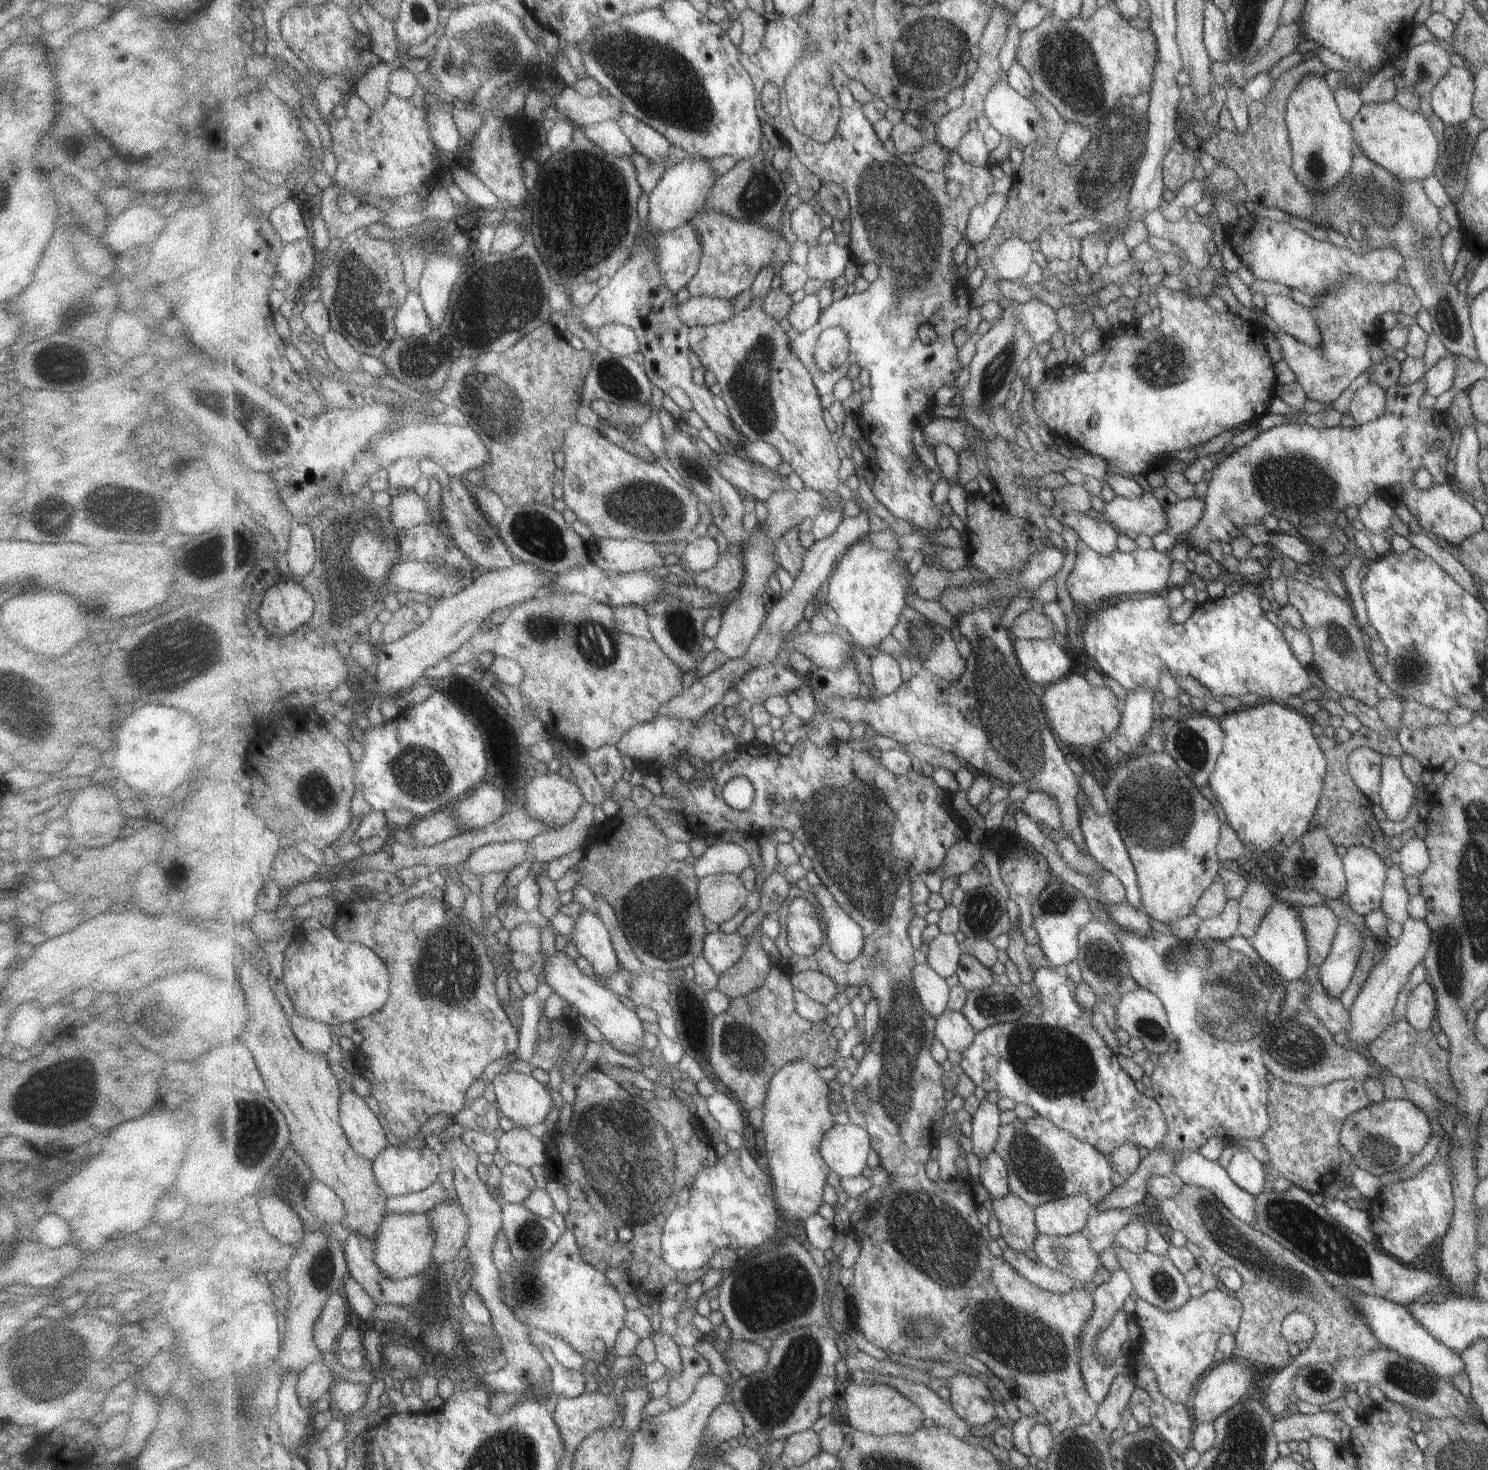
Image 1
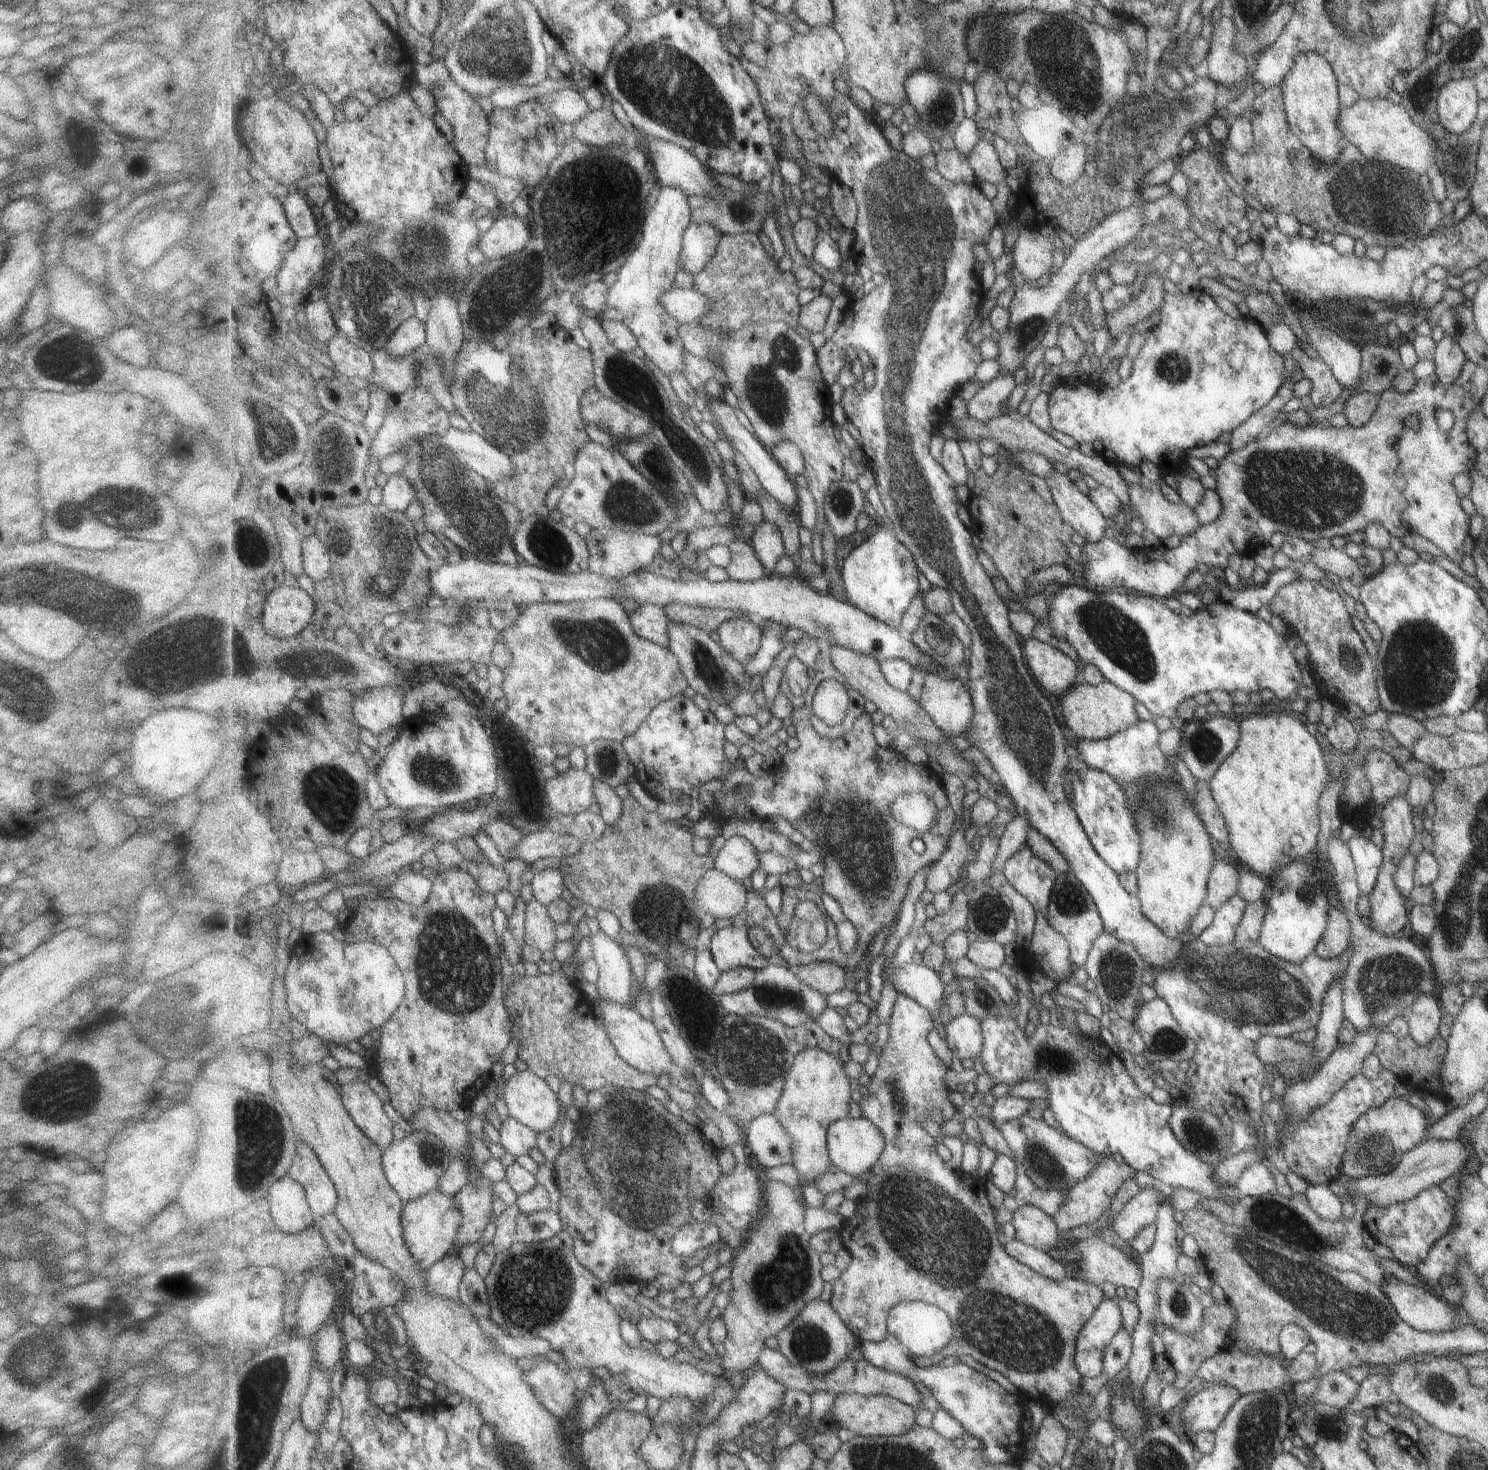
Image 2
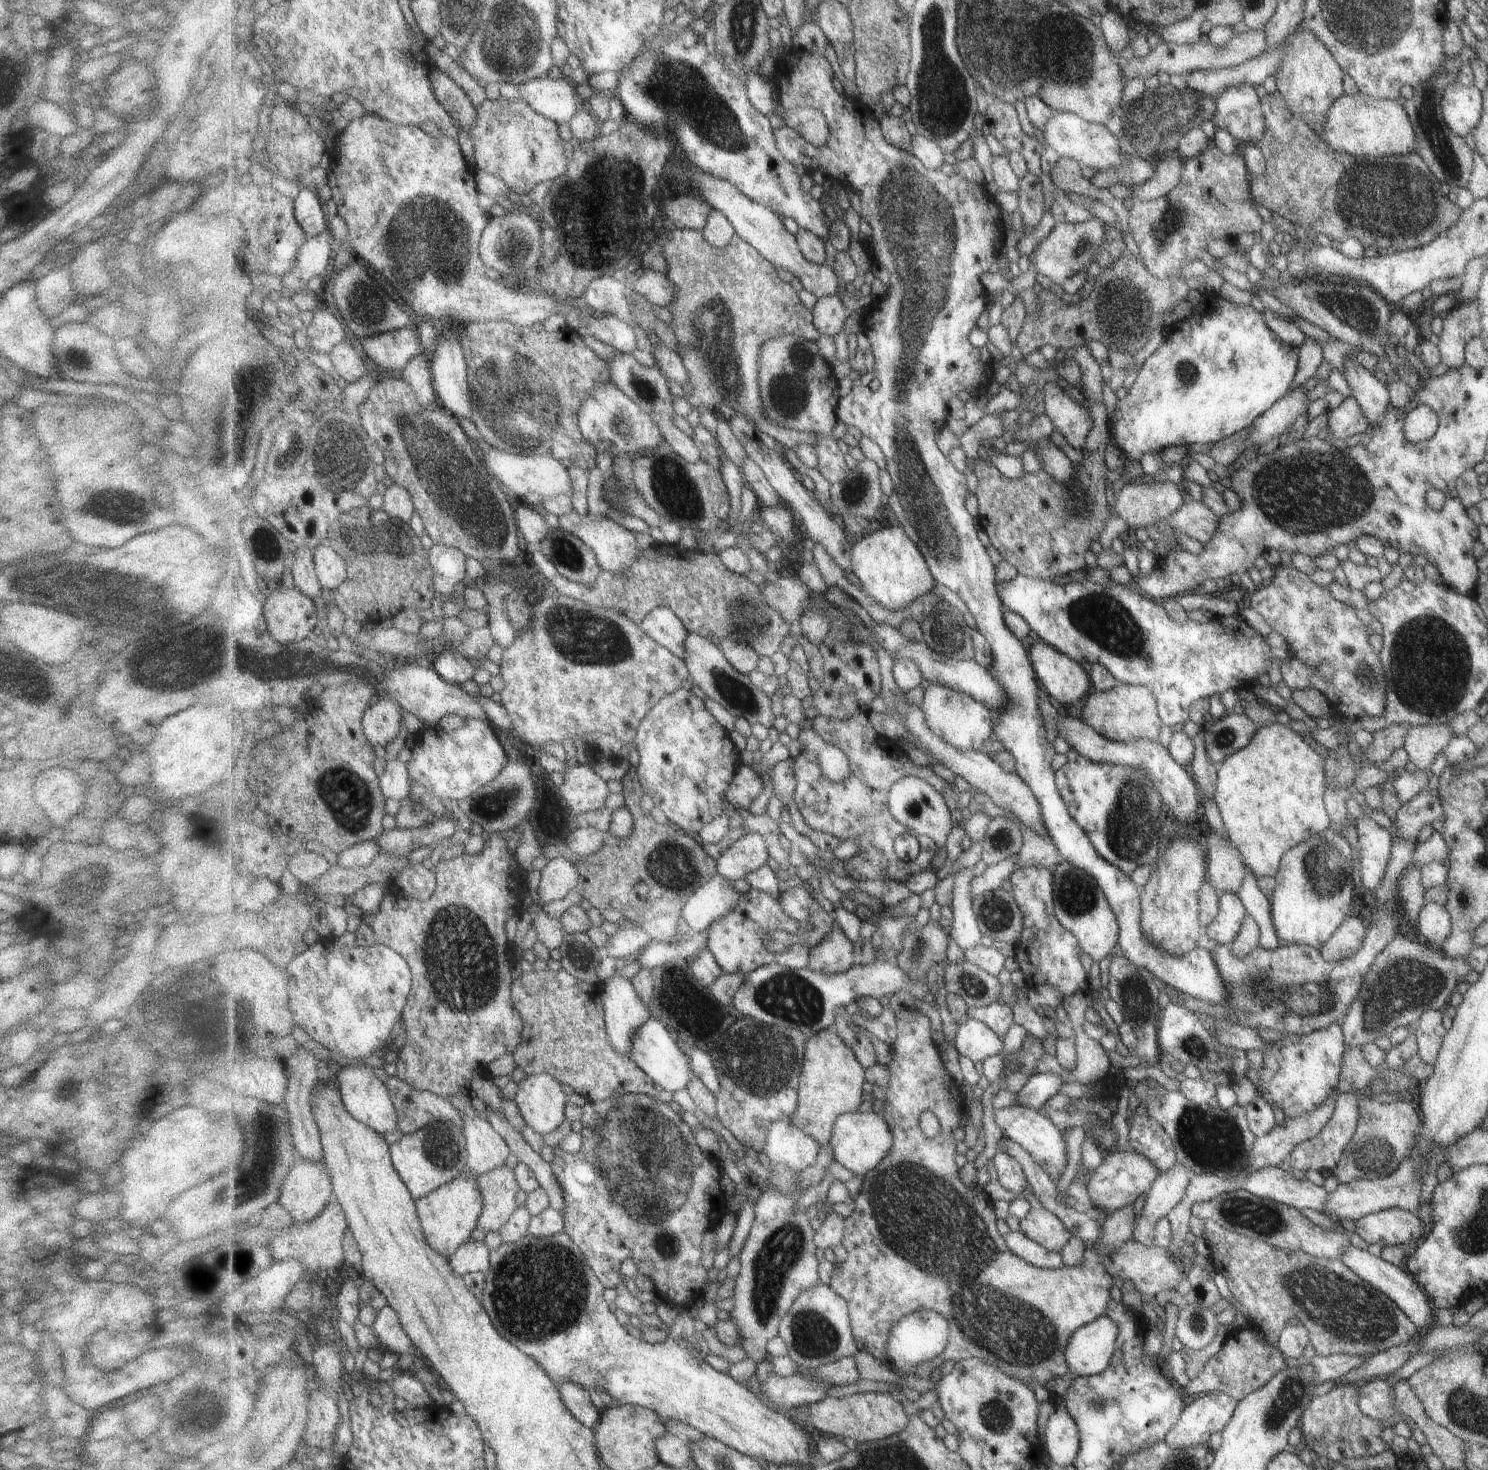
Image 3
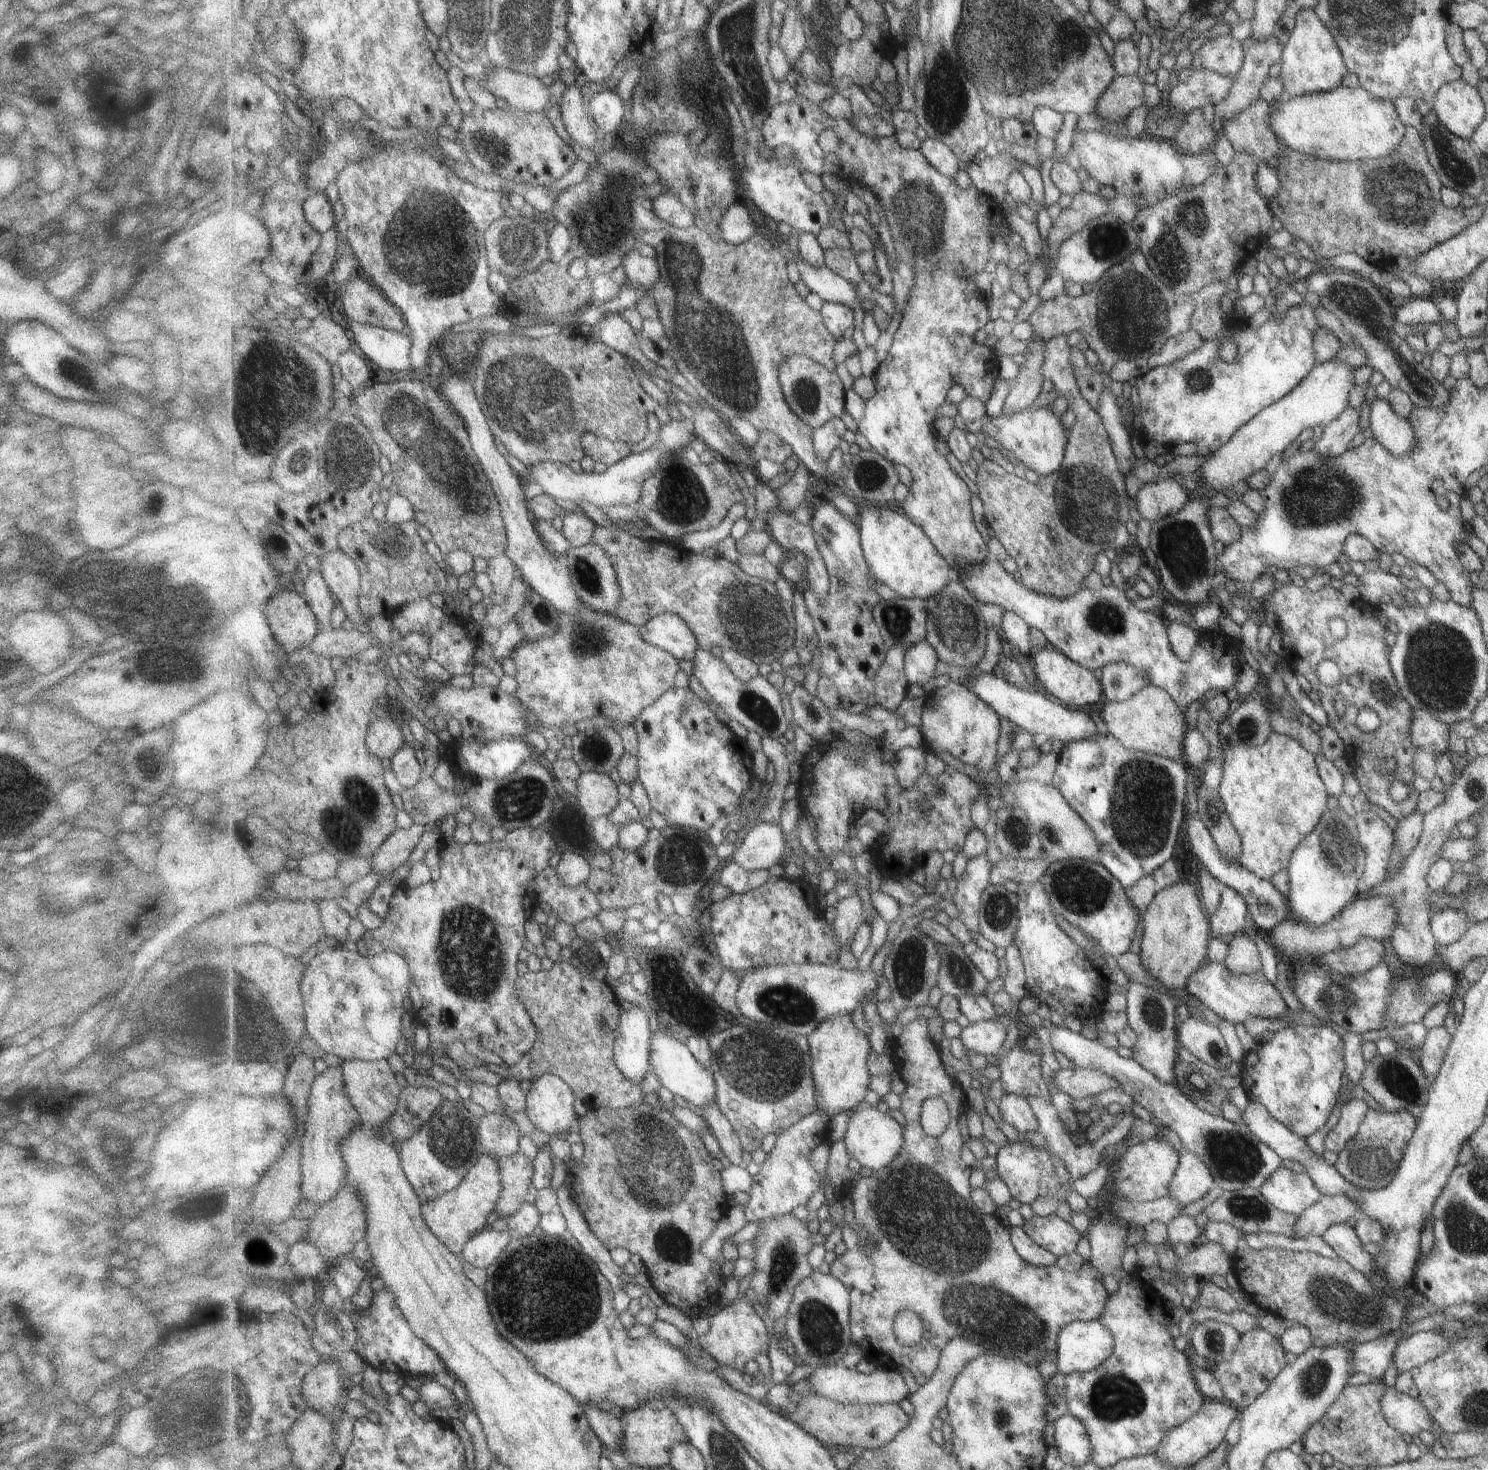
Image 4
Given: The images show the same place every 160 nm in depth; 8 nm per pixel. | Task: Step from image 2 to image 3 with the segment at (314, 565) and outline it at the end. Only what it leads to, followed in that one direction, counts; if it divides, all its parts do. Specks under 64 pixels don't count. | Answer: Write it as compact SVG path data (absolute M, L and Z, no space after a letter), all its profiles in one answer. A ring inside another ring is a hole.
M324 539L314 552L314 563L318 579L325 590L338 589L348 577L345 559L332 547L329 539Z

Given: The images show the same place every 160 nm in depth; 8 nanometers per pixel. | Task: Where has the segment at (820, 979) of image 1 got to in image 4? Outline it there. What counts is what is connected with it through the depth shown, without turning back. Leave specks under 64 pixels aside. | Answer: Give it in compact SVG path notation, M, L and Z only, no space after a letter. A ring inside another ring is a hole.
M857 893L839 899L835 907L836 915L832 925L836 939L840 942L840 947L845 949L847 947L844 946L847 946L847 942L851 944L860 924L867 920L867 914L865 914L863 900Z

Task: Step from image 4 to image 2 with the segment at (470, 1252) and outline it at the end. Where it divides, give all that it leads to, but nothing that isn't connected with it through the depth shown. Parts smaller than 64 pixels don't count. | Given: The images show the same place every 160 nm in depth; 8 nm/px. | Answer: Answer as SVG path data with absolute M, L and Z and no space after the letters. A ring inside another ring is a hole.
M453 1251L445 1259L428 1268L424 1275L428 1291L444 1299L460 1300L460 1284L469 1268L461 1261L458 1251Z

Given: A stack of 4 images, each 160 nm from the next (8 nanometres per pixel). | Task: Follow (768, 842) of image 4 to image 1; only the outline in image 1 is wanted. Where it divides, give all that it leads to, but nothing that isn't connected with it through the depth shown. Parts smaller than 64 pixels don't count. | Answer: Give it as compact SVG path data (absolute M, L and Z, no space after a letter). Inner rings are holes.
M716 843L707 847L702 856L695 859L693 866L701 879L711 873L739 875L753 864L751 855L734 843Z

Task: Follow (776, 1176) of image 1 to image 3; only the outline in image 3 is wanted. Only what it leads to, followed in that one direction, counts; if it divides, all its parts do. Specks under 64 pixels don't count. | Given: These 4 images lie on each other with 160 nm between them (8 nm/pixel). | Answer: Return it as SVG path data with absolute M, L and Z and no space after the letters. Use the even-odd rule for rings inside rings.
M824 1029L810 1037L806 1044L798 1088L799 1106L789 1122L815 1138L822 1147L829 1145L839 1116L859 1110L859 1106L867 1099L863 1092L865 1082L868 1082L866 1068L859 1062L851 1045L831 1029Z

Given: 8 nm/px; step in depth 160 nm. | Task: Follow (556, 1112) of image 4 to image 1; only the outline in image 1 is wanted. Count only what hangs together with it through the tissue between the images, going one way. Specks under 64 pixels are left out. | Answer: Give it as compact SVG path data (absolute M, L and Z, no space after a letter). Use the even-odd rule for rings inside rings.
M499 1073L492 1085L498 1109L517 1127L527 1128L545 1122L555 1106L547 1086L535 1080L531 1073Z

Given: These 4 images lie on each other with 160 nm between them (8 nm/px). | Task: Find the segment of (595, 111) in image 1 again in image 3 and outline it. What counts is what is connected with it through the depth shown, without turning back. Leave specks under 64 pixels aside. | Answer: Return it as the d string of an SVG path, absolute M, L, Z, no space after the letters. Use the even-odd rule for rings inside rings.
M543 77L517 86L522 101L557 124L569 123L583 106L575 92L575 85L569 78Z

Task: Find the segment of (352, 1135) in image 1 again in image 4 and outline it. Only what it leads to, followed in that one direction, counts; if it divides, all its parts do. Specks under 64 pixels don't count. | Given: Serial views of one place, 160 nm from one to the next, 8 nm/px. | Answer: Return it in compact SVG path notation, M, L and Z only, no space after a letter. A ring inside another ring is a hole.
M347 1059L342 1063L342 1069L347 1094L355 1108L358 1108L363 1124L373 1128L382 1128L398 1110L398 1100L403 1092L391 1064L387 1060Z

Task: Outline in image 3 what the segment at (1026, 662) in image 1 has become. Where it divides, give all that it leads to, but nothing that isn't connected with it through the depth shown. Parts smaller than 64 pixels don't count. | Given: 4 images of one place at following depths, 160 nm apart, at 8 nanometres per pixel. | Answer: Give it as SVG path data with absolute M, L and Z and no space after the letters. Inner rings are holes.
M1045 641L1031 647L1031 662L1044 691L1065 704L1079 702L1091 692L1091 677L1067 653Z

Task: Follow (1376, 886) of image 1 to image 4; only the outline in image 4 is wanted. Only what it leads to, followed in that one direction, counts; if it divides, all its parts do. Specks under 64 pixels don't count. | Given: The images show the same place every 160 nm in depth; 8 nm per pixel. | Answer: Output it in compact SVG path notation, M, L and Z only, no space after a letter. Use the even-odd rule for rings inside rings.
M1369 810L1357 811L1355 815L1352 816L1352 819L1355 823L1357 840L1359 841L1361 850L1364 852L1364 869L1356 882L1356 892L1358 895L1366 895L1372 886L1384 880L1394 838L1389 826L1374 812Z

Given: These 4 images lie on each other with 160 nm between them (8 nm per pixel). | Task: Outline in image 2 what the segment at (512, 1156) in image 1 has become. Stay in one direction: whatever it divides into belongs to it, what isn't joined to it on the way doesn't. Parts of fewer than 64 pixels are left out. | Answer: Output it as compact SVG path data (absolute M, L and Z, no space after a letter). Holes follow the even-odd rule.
M511 1116L504 1120L500 1131L501 1146L514 1157L527 1154L537 1144L538 1133Z

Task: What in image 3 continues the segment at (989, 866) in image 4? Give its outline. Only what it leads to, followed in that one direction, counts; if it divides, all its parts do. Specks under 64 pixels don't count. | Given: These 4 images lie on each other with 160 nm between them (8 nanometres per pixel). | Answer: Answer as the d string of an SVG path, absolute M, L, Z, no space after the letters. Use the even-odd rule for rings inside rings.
M971 867L961 870L954 884L953 900L950 906L954 919L949 937L965 951L977 946L984 935L974 909L972 884L976 878Z

